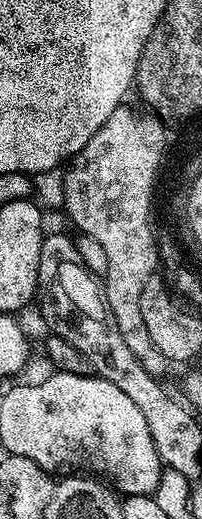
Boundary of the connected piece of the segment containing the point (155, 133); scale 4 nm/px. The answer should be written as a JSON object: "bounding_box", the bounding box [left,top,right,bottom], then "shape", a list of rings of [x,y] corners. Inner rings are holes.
{"bounding_box":[61,108,171,378],"shape":[[[117,108],[115,114],[95,130],[91,142],[83,146],[79,155],[68,161],[61,192],[65,195],[65,212],[78,228],[76,231],[82,236],[95,238],[107,254],[103,291],[111,306],[111,314],[115,314],[115,326],[119,326],[123,342],[127,342],[131,354],[135,354],[139,366],[143,366],[147,374],[161,378],[171,364],[163,358],[160,350],[155,350],[155,342],[151,342],[138,301],[145,276],[153,267],[153,247],[145,213],[153,168],[157,166],[163,143],[161,129],[157,125],[158,117],[152,114],[142,114],[134,119],[129,112]]]}

